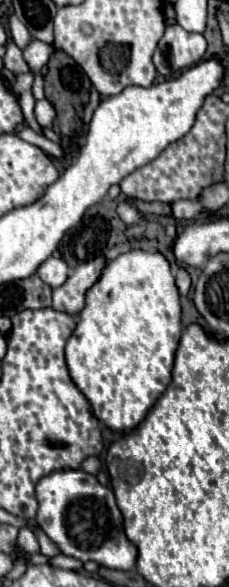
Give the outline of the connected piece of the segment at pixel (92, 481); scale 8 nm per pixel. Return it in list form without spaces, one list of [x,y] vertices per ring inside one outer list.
[[[59,469],[39,479],[35,495],[39,503],[35,523],[47,533],[63,555],[71,555],[83,563],[95,561],[119,571],[135,567],[137,549],[123,533],[123,517],[113,491],[101,485],[95,475],[85,473],[83,469]]]

